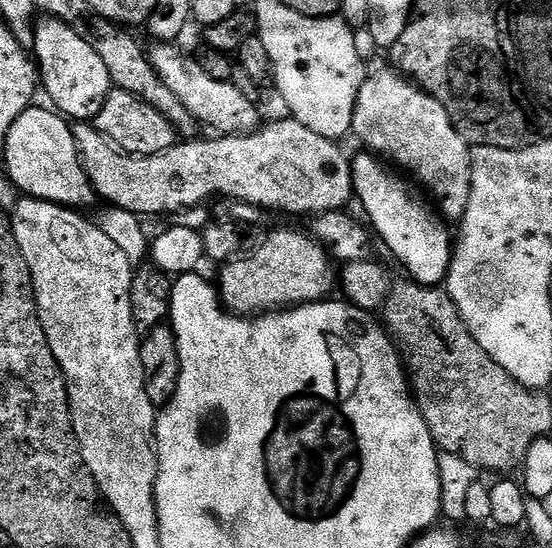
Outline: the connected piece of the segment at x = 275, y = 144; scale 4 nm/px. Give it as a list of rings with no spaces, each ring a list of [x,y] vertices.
[[[292,117],[286,119],[279,119],[276,123],[271,123],[260,126],[254,131],[240,133],[237,135],[220,134],[218,137],[211,137],[215,139],[199,139],[200,137],[191,137],[186,141],[177,141],[169,149],[165,149],[161,153],[153,153],[152,155],[129,155],[119,150],[113,143],[107,142],[101,132],[97,130],[90,122],[79,121],[72,126],[72,135],[78,143],[79,154],[82,156],[83,168],[86,171],[90,180],[94,182],[96,196],[104,204],[112,207],[120,207],[121,209],[129,209],[129,213],[140,217],[148,217],[147,215],[167,215],[177,211],[185,211],[189,207],[198,207],[206,204],[206,199],[211,199],[214,195],[224,195],[225,198],[231,199],[230,201],[238,201],[241,203],[249,203],[254,207],[266,209],[269,207],[275,211],[289,211],[295,215],[316,216],[320,215],[323,211],[337,211],[346,208],[347,202],[352,202],[353,188],[351,185],[351,159],[348,156],[343,156],[343,151],[339,148],[340,144],[333,139],[326,139],[325,137],[318,136],[312,130],[307,129],[305,125],[301,125],[297,120]]]

